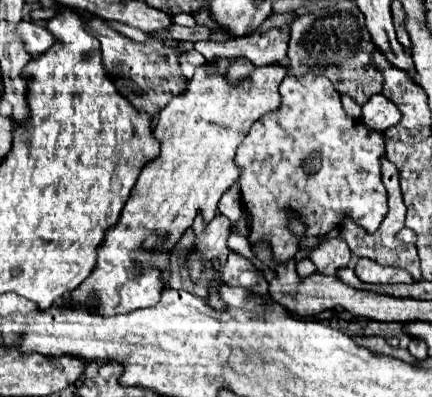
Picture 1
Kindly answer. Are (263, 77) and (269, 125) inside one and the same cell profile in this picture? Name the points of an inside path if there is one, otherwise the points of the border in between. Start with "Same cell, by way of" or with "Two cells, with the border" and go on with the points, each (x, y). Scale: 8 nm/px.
Two cells, with the border (238, 150), (245, 137), (249, 134), (251, 127), (260, 118), (278, 110), (280, 107), (281, 83), (284, 81), (286, 74), (289, 73)

